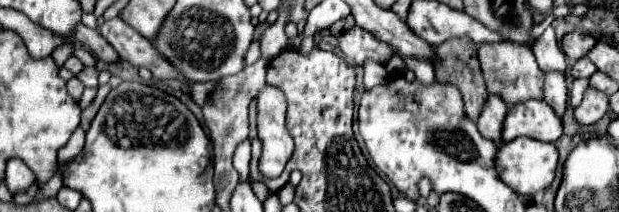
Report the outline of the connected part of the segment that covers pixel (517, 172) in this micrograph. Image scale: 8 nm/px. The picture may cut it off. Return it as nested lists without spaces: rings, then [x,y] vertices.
[[[519,136],[511,142],[503,142],[497,148],[495,170],[497,170],[497,176],[507,186],[511,186],[517,194],[535,194],[539,190],[545,190],[553,182],[555,170],[557,170],[557,158],[559,158],[559,154],[553,144]]]

